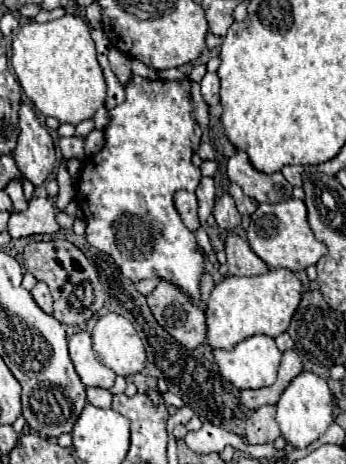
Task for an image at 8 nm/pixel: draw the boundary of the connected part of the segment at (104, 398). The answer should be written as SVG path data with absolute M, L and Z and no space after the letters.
M87 388L87 402L99 408L109 408L111 406L111 392L105 388Z

